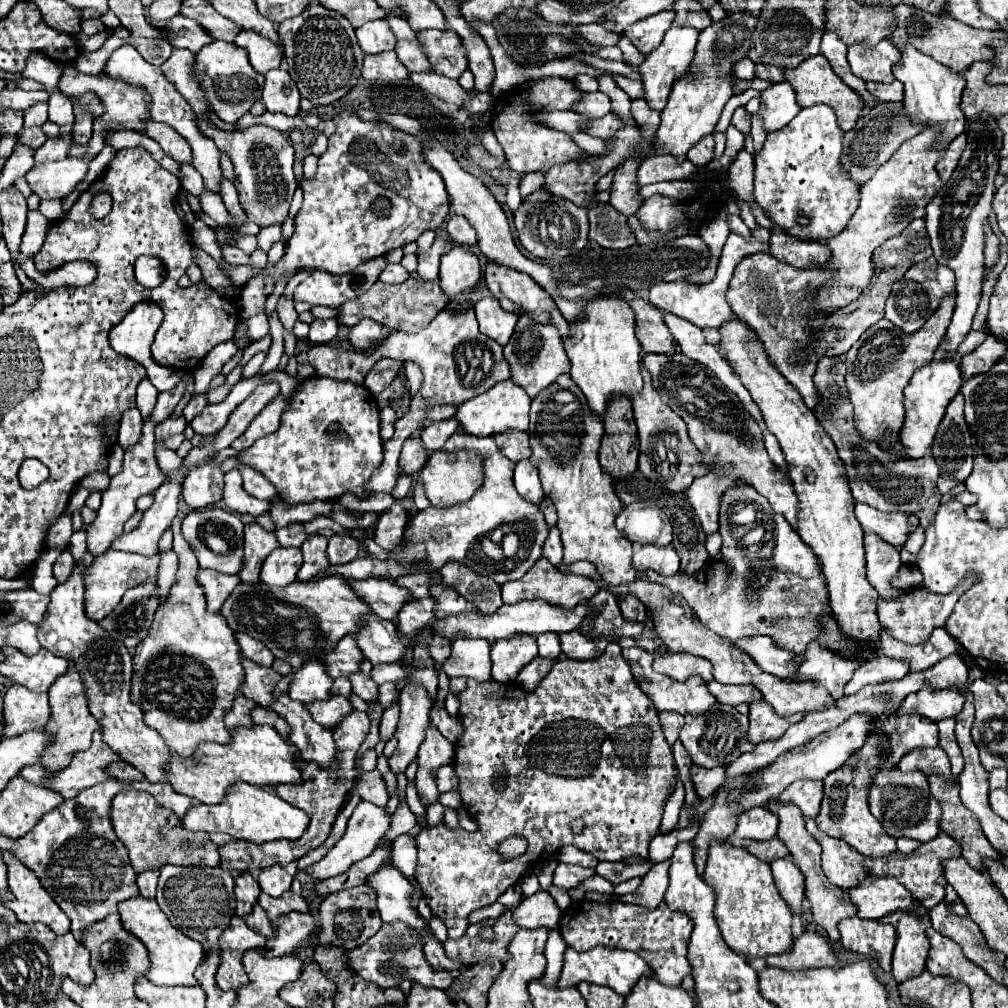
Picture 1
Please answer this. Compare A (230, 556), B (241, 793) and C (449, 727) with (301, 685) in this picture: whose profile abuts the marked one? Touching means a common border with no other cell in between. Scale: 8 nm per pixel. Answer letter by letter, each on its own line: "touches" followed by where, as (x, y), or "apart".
A: apart
B: apart
C: apart

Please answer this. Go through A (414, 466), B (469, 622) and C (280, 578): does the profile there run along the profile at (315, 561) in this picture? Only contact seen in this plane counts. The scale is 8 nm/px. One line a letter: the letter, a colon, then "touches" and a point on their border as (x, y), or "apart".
A: apart
B: apart
C: touches (301, 564)

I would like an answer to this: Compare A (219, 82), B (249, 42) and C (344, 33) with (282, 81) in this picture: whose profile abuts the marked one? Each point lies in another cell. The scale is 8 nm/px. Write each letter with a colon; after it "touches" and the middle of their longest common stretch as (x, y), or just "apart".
A: touches (263, 87)
B: touches (273, 68)
C: touches (293, 81)

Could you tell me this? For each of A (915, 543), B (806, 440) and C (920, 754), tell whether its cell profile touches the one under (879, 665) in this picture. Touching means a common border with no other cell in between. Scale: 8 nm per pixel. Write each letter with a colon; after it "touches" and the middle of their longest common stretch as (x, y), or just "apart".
A: apart
B: touches (870, 659)
C: apart

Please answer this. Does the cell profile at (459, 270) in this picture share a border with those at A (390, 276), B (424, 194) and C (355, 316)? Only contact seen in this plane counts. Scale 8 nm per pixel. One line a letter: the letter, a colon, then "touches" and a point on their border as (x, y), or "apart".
A: apart
B: apart
C: touches (443, 290)

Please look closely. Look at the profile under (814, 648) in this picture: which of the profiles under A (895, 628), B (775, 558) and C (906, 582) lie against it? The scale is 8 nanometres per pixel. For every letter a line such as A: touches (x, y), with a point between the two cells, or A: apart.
A: apart
B: touches (808, 643)
C: apart

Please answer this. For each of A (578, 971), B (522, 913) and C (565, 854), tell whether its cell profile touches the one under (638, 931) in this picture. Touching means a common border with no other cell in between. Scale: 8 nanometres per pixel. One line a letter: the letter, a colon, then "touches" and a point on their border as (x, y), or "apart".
A: touches (616, 947)
B: touches (559, 920)
C: apart

